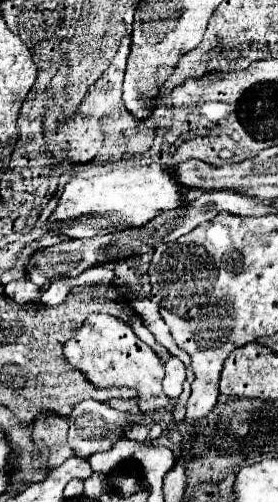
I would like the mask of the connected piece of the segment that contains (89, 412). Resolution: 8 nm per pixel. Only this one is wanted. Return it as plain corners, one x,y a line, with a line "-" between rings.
97,400
79,402
69,414
69,446
73,448
75,458
89,458
91,454
109,450
113,442
123,436
123,426
127,422
133,422
133,416
127,412
113,410
111,406

